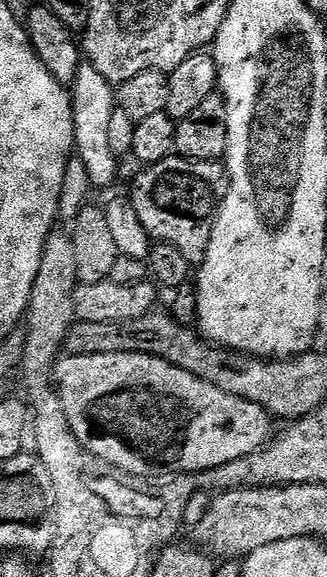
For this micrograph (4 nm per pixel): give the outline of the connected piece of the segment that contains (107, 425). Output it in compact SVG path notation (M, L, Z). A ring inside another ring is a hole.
M94 353L93 355L69 355L65 354L57 362L54 372L58 381L58 394L60 396L60 408L64 410L66 421L72 430L72 436L80 443L81 452L93 455L96 459L101 459L104 463L109 463L113 467L113 472L124 475L137 475L140 479L148 479L151 475L164 475L172 477L177 473L199 473L209 471L218 465L226 465L226 461L238 461L238 457L254 453L260 447L264 447L269 439L273 438L272 423L273 416L269 415L263 407L257 403L246 401L242 397L234 397L230 393L222 393L222 389L214 389L206 381L178 369L172 363L164 359L159 359L153 355L143 355L142 353Z

